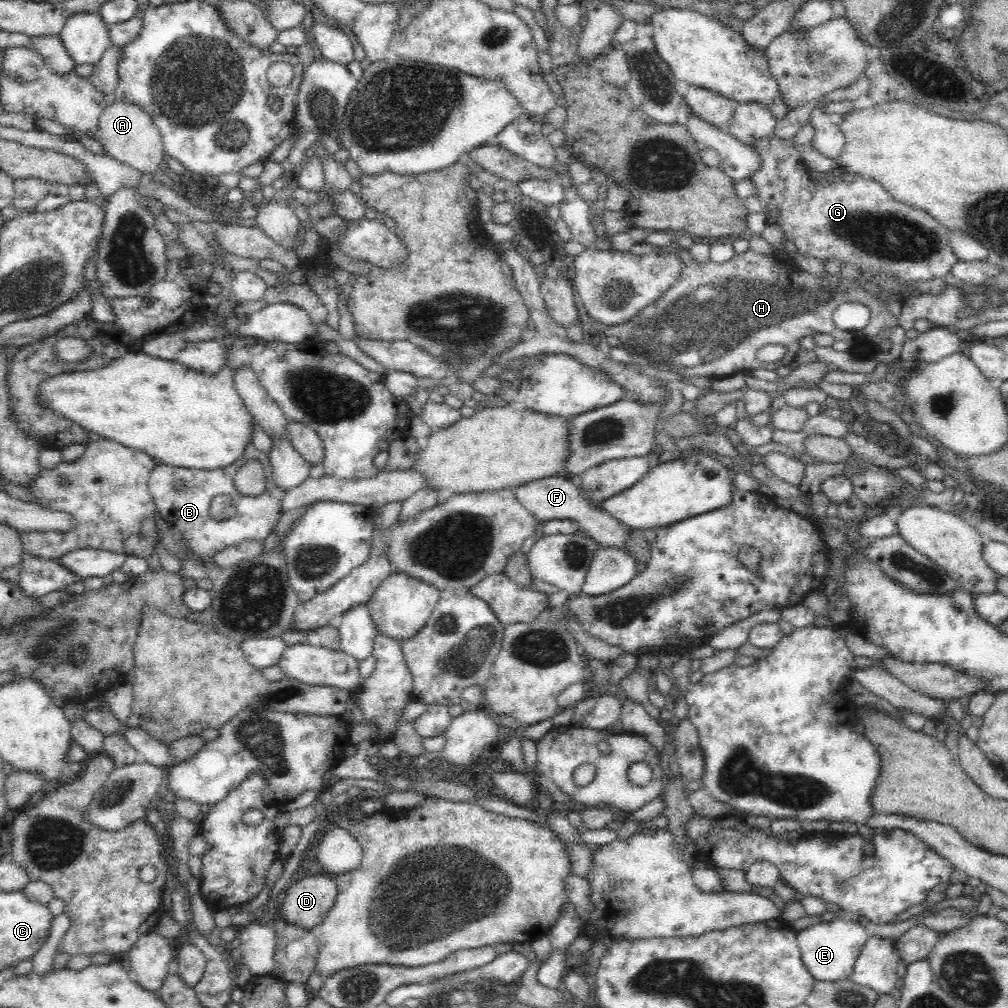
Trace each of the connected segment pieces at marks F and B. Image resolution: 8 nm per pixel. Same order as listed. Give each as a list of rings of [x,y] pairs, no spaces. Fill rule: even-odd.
[[[561,474],[547,476],[540,480],[532,480],[522,486],[516,486],[514,493],[518,501],[541,522],[552,519],[573,520],[579,525],[580,532],[593,538],[602,548],[613,546],[624,551],[628,548],[626,542],[630,540],[630,528],[612,518],[608,513],[604,513],[600,508],[592,508],[583,495],[582,489],[579,485],[575,485],[571,478]]]
[[[248,441],[235,461],[228,466],[213,469],[178,468],[167,464],[154,467],[149,476],[148,489],[154,497],[157,515],[172,527],[174,532],[180,534],[182,542],[191,550],[191,554],[197,558],[208,558],[221,551],[223,548],[236,546],[244,540],[264,540],[268,531],[282,514],[281,504],[284,498],[284,489],[278,486],[274,480],[273,468],[269,459],[269,453],[258,450],[256,445]],[[248,459],[256,459],[262,463],[265,474],[265,489],[262,494],[255,497],[244,497],[233,487],[233,476]],[[174,481],[184,481],[188,490],[175,492]],[[228,494],[232,498],[236,513],[229,519],[216,519],[210,513],[212,499],[218,495]]]

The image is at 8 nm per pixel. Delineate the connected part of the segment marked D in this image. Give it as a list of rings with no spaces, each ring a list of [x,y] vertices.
[[[316,872],[302,878],[299,874],[281,896],[282,918],[305,929],[314,928],[324,920],[336,895],[333,876]]]

